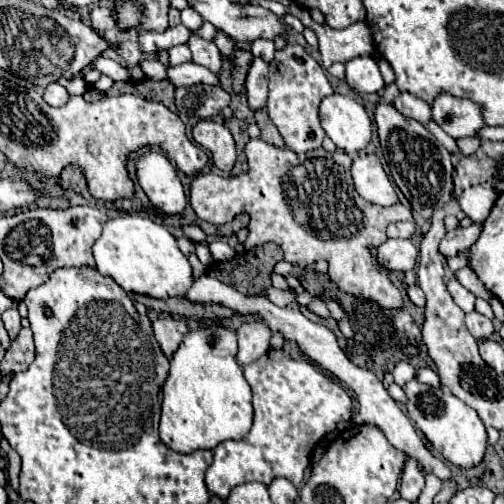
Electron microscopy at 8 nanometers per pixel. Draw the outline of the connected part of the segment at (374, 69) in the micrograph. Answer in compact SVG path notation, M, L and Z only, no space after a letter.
M368 55L346 63L346 83L356 93L380 93L384 89L384 79L380 75L378 63Z

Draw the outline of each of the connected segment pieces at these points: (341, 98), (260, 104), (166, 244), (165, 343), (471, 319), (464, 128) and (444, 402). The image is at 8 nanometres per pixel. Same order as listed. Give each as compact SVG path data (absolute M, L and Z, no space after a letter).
M330 95L322 99L320 121L326 135L346 153L360 151L370 143L372 123L366 109L346 95Z
M260 57L254 59L246 81L246 99L248 99L248 107L252 111L258 109L266 109L266 99L268 99L268 63L264 63Z
M138 213L110 219L104 225L102 237L94 243L94 259L104 277L112 277L126 293L148 295L154 299L182 297L194 283L192 267L178 249L176 239L158 221Z
M170 315L158 317L158 319L152 323L152 329L154 329L154 335L156 335L158 345L162 347L164 355L166 355L168 359L174 355L174 351L176 351L178 345L180 345L180 341L182 341L184 335L188 333L186 321L184 321L184 319L170 317Z
M472 311L472 313L466 315L466 329L468 329L470 335L472 335L474 339L478 339L478 341L484 341L484 339L492 337L492 333L494 333L492 321L490 321L488 317L476 313L476 311Z
M448 93L436 97L434 105L432 105L432 119L448 133L452 135L454 139L460 139L460 137L478 137L478 129L484 127L484 121L482 121L482 115L480 115L480 107L476 103L472 103L470 99L456 99Z
M412 379L410 383L404 385L404 391L408 395L406 407L408 407L408 413L410 413L410 419L416 421L418 429L426 435L426 439L432 443L432 447L448 463L452 463L456 467L470 469L470 467L476 467L484 459L486 445L488 445L488 435L486 435L486 427L484 427L480 415L472 407L468 407L464 401L456 399L452 393L448 393L444 389L436 389L438 411L436 413L430 413L430 411L426 411L426 407L424 409L420 407L420 397L432 393L432 389L428 385L422 385L416 379Z

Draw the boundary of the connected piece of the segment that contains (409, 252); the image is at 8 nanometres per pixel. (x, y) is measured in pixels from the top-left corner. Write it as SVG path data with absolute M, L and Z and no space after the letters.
M388 239L378 247L378 263L388 271L410 271L416 265L418 249L408 239Z

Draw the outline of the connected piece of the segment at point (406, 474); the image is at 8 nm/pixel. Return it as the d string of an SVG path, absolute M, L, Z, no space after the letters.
M408 455L402 471L402 481L400 481L400 497L414 503L418 501L422 489L424 489L424 473L420 471L416 459Z

